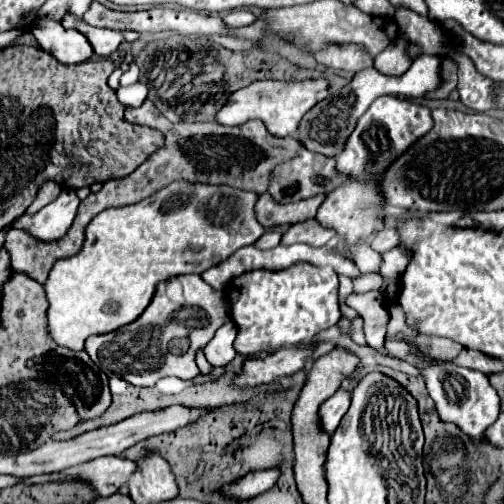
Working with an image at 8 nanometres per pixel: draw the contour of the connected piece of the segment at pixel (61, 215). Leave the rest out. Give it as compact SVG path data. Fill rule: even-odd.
M62 191L56 201L52 201L48 207L42 207L38 213L18 217L12 223L12 229L26 231L30 237L42 243L58 241L72 225L78 205L80 199L76 197L76 191Z

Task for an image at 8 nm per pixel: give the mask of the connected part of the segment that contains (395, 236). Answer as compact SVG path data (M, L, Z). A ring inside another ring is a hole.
M382 229L372 239L372 249L378 253L386 253L400 245L400 233L396 229Z

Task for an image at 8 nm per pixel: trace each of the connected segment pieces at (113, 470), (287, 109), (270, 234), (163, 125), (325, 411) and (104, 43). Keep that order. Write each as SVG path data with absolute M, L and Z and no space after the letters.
M100 457L84 465L64 469L62 475L66 479L84 479L86 483L92 483L92 489L96 489L98 495L110 497L128 483L132 471L136 469L136 461L128 461L122 457Z
M308 79L302 83L282 83L282 81L256 81L246 89L230 95L228 103L218 111L218 121L222 125L242 125L250 119L260 119L268 133L274 137L288 137L296 131L300 119L306 111L310 111L316 103L328 97L328 81L324 79Z
M266 231L258 241L256 241L256 247L260 247L260 249L272 249L272 247L276 247L280 243L280 233L276 233L276 231Z
M146 101L142 107L138 109L126 109L126 119L130 123L136 125L148 125L152 129L160 129L160 131L168 131L168 119L154 107L152 101Z
M338 389L330 399L326 399L320 409L318 409L318 417L320 417L320 429L328 435L332 435L340 423L340 419L344 417L344 413L350 407L350 393L344 389Z
M64 17L62 25L66 29L78 29L80 33L84 33L86 39L90 41L94 53L100 55L100 57L110 57L118 49L120 41L124 39L122 33L116 33L112 29L96 29L96 27L88 25L88 23L84 23L82 19L76 19L76 17Z

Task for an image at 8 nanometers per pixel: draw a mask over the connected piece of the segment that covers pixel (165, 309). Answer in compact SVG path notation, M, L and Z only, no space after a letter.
M178 275L168 283L160 283L152 303L136 321L112 333L90 335L86 353L108 377L120 377L134 387L152 387L158 379L170 375L190 381L200 375L196 353L228 321L230 299L222 299L200 275Z

